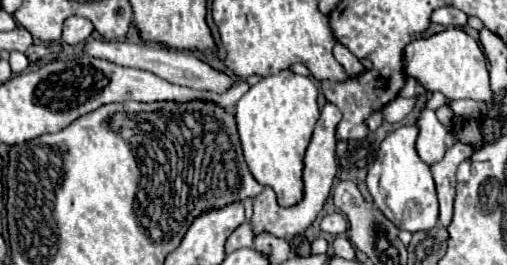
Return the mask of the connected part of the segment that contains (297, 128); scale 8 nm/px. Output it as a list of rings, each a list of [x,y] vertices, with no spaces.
[[[282,70],[274,76],[262,78],[258,84],[254,84],[236,104],[234,108],[236,124],[238,124],[238,134],[240,134],[240,144],[244,150],[246,164],[252,172],[252,176],[262,184],[262,186],[272,186],[280,206],[294,206],[302,198],[302,168],[304,168],[304,150],[308,148],[308,142],[312,138],[314,124],[320,118],[320,108],[318,108],[318,88],[314,82],[306,76],[298,76],[292,70]]]

